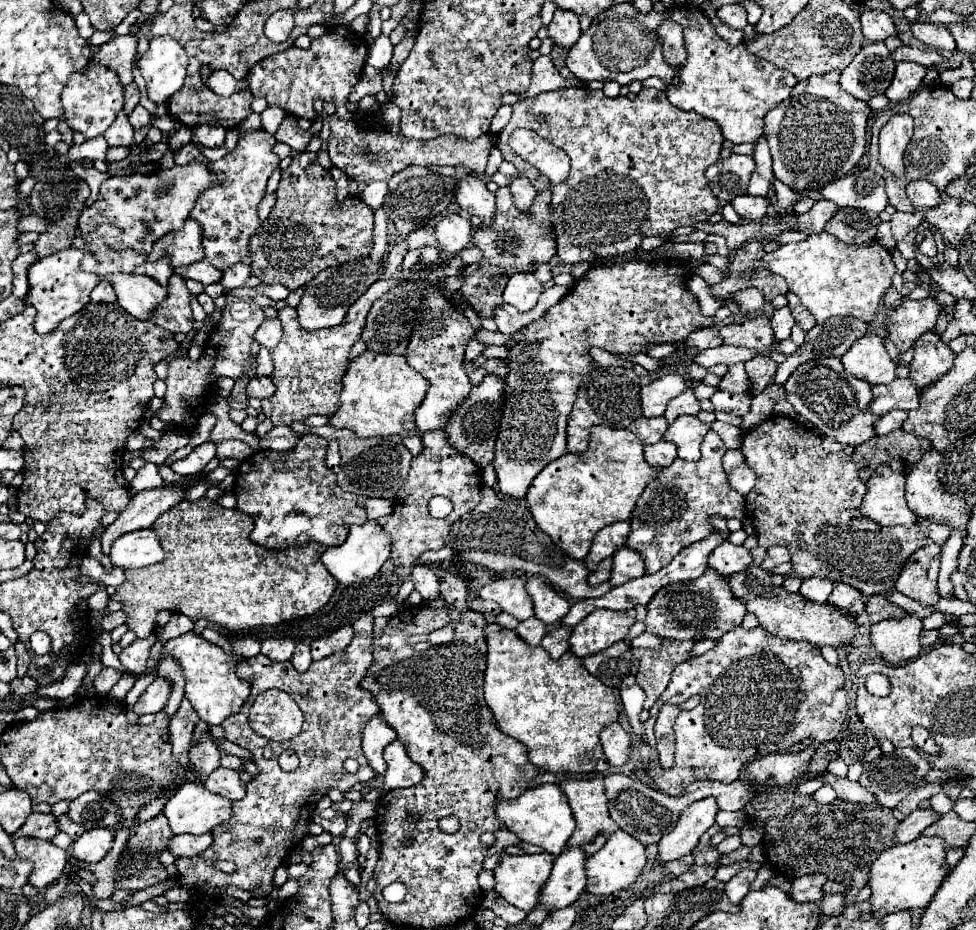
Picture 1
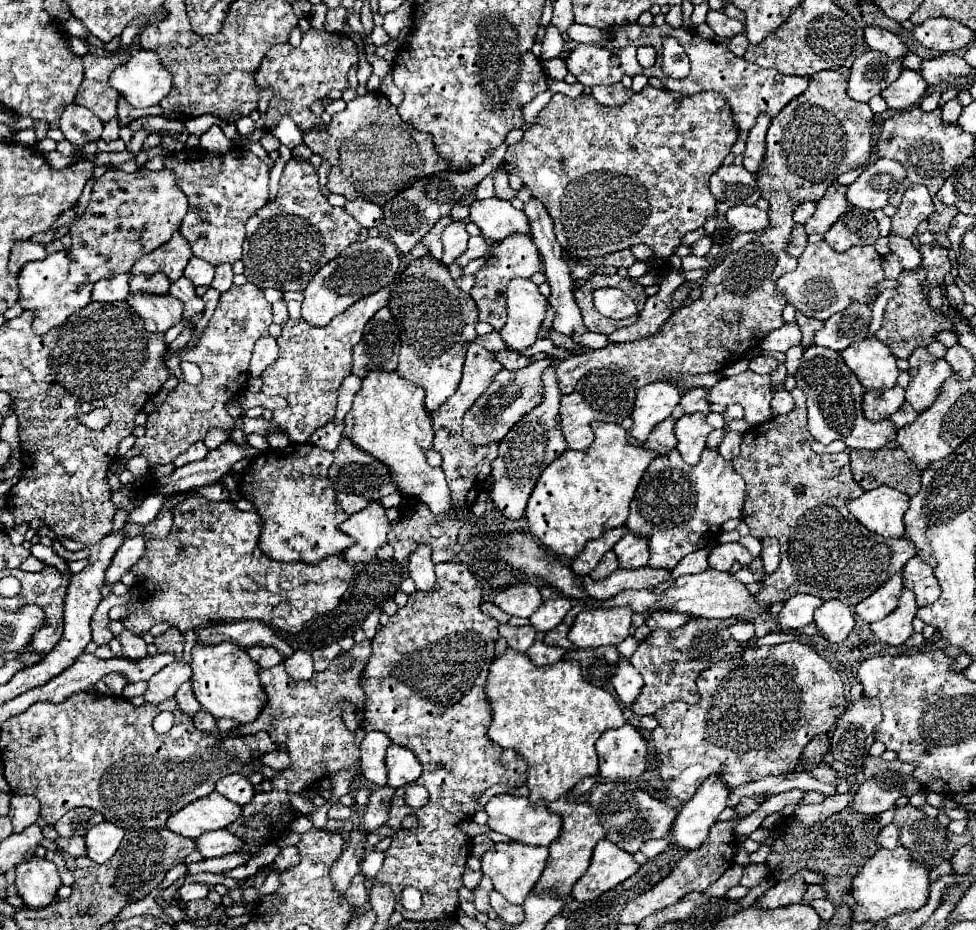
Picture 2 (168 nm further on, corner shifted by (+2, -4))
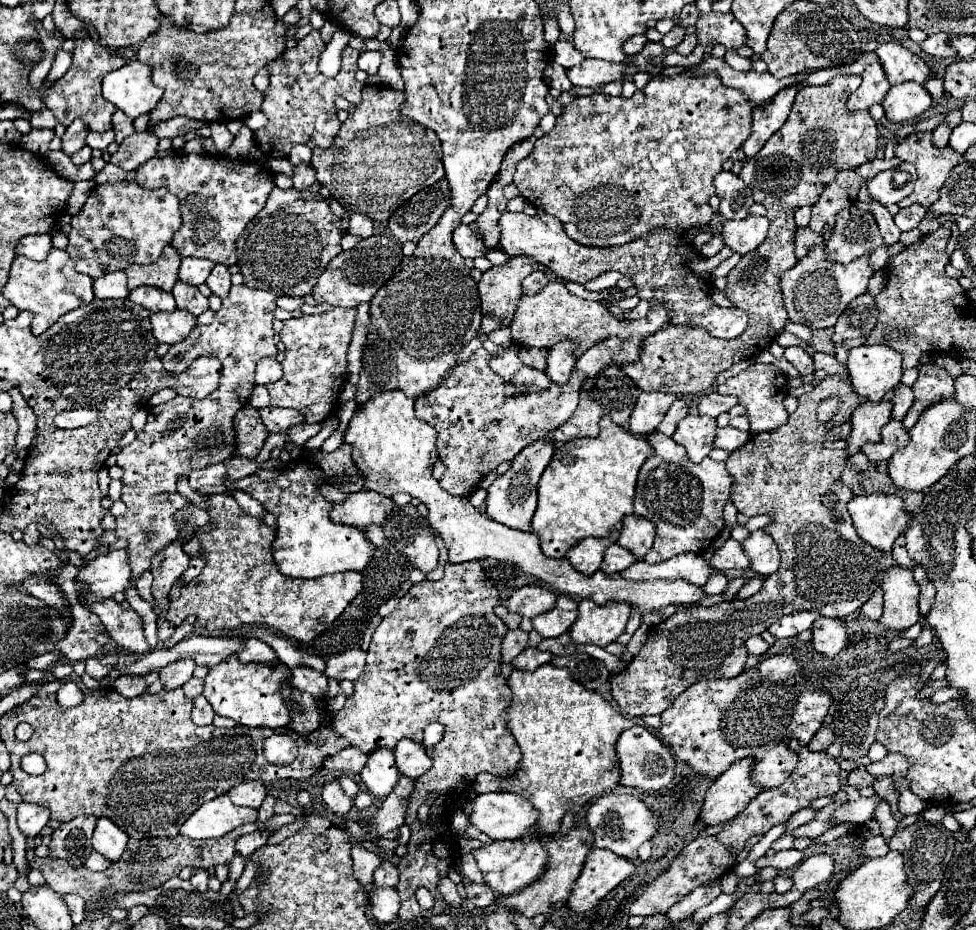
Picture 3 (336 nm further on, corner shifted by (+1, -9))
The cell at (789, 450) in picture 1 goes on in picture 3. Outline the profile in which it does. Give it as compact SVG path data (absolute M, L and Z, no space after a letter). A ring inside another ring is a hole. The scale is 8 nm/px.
M827 375L813 391L809 391L809 393L805 393L805 395L799 397L799 407L797 407L795 413L789 415L789 423L787 423L787 425L783 425L783 427L779 427L779 429L775 429L775 431L767 431L767 433L757 433L757 435L753 435L741 449L733 451L733 453L729 455L729 459L727 459L727 469L729 469L729 473L731 473L733 479L735 479L735 481L733 481L733 483L735 483L733 505L739 509L739 513L743 513L743 515L747 515L747 517L767 515L767 517L773 519L769 525L763 527L763 531L769 533L769 535L775 539L775 543L779 545L779 551L781 551L781 567L777 569L777 573L769 575L769 577L763 581L763 587L761 587L759 593L755 593L755 595L751 595L751 597L747 597L747 599L735 599L735 601L727 601L727 603L713 605L713 607L697 607L697 609L689 609L689 613L677 613L677 611L675 611L669 619L665 619L665 621L661 621L659 625L651 627L651 631L649 631L649 635L647 635L647 643L641 647L639 655L627 665L627 669L625 669L623 673L619 673L617 677L611 677L611 695L613 695L613 699L617 701L617 705L621 707L623 713L633 715L633 717L635 717L635 715L637 715L637 717L641 717L641 715L661 715L661 713L663 713L665 709L669 709L671 703L673 703L683 691L687 691L693 683L697 683L697 681L701 681L701 679L719 679L719 677L727 677L727 679L729 679L729 677L737 677L737 675L743 671L743 665L745 665L745 661L747 661L747 657L749 657L747 649L739 649L739 639L745 641L745 639L751 637L751 635L763 633L765 629L769 629L769 625L771 625L773 621L777 621L777 619L783 617L783 615L789 615L789 613L793 613L793 611L817 611L817 613L821 613L821 615L825 615L825 617L839 617L839 619L843 619L843 617L847 617L849 613L855 613L855 611L861 609L861 605L873 595L873 591L881 585L885 573L895 565L891 553L881 551L881 549L875 549L875 547L871 547L871 545L867 545L865 541L859 539L859 535L855 533L855 527L853 527L853 523L851 523L851 517L849 517L849 513L847 513L847 503L853 499L853 491L841 483L841 473L843 473L843 469L845 469L845 465L847 465L847 455L845 455L845 451L839 451L839 449L825 449L825 447L823 447L823 437L825 437L827 429L825 429L823 425L817 423L817 405L819 405L821 399L829 397L829 393L837 393L837 397L841 397L839 409L843 409L843 423L849 421L853 409L859 405L859 397L857 397L857 393L853 391L849 379L841 381L841 377L829 377L829 375Z

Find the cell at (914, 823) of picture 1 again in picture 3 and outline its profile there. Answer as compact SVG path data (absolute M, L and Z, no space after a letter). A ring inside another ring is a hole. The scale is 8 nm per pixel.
M877 835L877 837L869 837L865 845L861 847L861 851L865 853L865 857L883 857L889 853L889 847L887 847L885 837Z

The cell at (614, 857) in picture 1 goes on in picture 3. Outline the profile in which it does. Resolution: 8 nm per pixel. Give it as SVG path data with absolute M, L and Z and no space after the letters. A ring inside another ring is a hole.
M593 849L587 855L583 873L575 883L567 905L577 913L593 909L613 887L625 881L633 871L635 865L629 859L617 857L607 849Z

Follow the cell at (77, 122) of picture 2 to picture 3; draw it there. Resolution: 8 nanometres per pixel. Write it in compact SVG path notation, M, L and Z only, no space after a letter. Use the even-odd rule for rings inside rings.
M75 119L75 121L65 129L65 133L63 133L63 137L61 137L63 153L73 155L73 153L77 153L79 149L83 149L83 147L85 147L87 133L89 133L89 127L85 125L85 121Z

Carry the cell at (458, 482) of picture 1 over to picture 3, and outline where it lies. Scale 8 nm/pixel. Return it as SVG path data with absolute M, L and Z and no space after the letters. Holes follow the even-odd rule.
M609 337L577 359L565 385L551 383L549 389L525 389L523 393L515 393L511 385L491 371L491 355L485 349L477 349L465 363L459 363L439 389L429 393L429 397L419 397L415 401L417 419L433 425L439 435L439 459L447 467L441 479L443 489L453 496L471 495L479 487L481 479L497 465L513 459L521 447L529 445L529 441L541 439L545 431L557 429L565 423L579 405L579 387L583 379L609 367L623 345L623 339Z

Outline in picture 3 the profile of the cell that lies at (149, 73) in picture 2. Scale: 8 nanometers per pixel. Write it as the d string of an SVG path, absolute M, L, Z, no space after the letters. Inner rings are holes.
M133 59L103 77L103 97L129 119L137 119L139 115L155 109L163 97L163 89L153 85L149 65Z

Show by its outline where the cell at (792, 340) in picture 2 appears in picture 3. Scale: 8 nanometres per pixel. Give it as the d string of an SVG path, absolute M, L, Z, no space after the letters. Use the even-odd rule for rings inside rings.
M787 347L787 349L785 349L785 359L787 359L801 375L813 373L813 359L811 359L801 347Z

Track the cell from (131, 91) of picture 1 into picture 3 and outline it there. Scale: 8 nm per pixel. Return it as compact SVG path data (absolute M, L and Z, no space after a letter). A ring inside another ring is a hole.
M115 111L113 113L113 131L115 131L115 141L121 143L125 137L135 133L135 127L133 127L133 121L123 111Z

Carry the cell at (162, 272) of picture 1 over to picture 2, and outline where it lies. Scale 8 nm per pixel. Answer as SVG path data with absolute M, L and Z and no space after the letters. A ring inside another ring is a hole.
M154 274L154 276L130 276L130 292L132 294L168 294L170 280L164 274Z

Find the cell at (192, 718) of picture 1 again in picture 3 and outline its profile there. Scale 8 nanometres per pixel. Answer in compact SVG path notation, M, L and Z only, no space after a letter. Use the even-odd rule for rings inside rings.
M191 677L187 683L185 683L185 687L183 687L183 693L185 693L185 697L187 699L197 699L199 695L201 695L201 691L203 691L203 679L197 679L197 677Z

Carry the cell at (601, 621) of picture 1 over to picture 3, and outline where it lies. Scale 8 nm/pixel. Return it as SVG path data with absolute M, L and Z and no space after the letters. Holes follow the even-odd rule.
M583 599L579 601L579 617L571 627L571 641L605 647L625 633L629 615L631 607L625 603L599 607L593 601Z

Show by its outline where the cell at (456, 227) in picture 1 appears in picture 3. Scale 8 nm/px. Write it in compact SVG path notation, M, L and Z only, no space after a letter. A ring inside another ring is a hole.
M459 225L453 231L453 245L461 253L461 257L465 257L465 259L481 257L487 251L485 245L483 245L483 239L477 237L467 225Z

